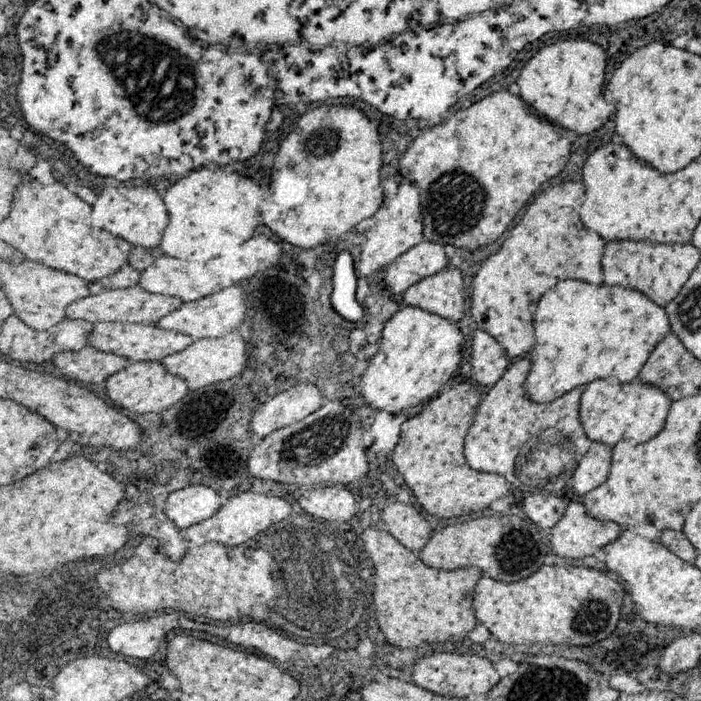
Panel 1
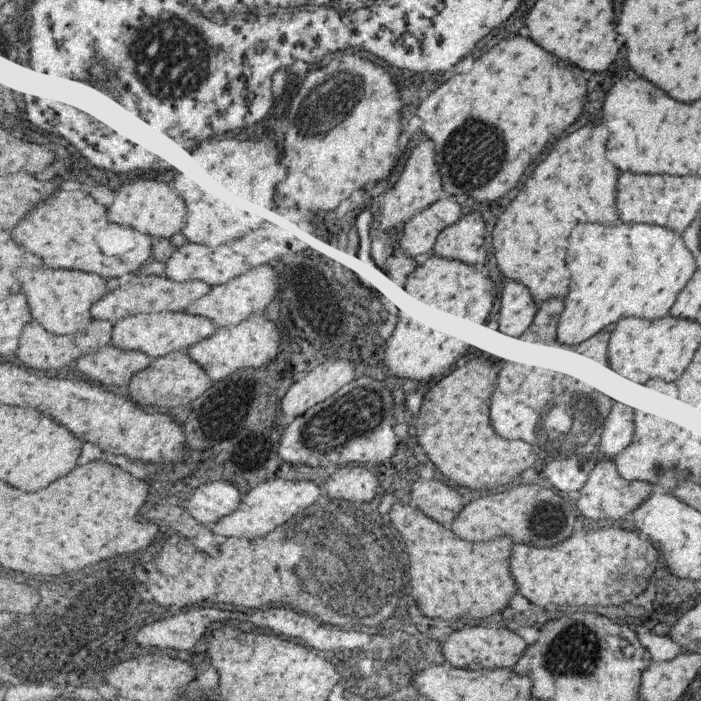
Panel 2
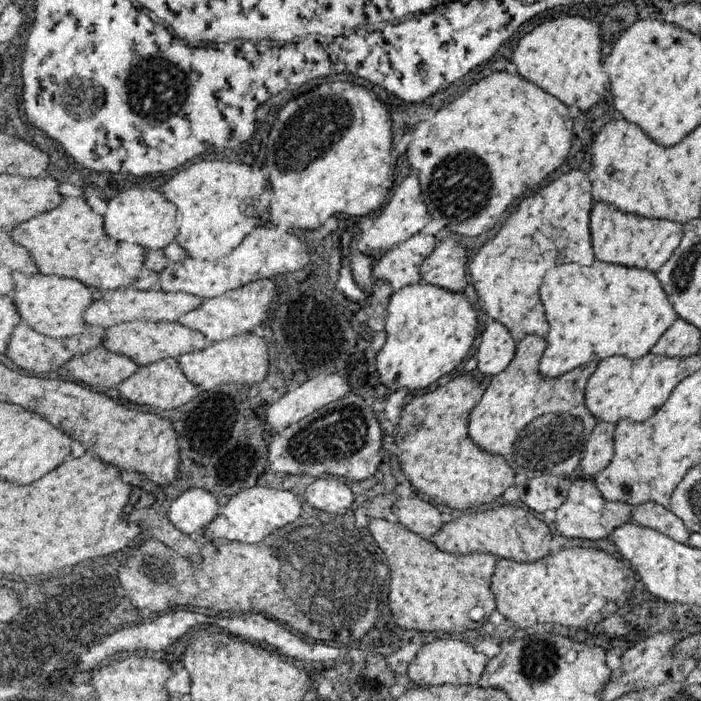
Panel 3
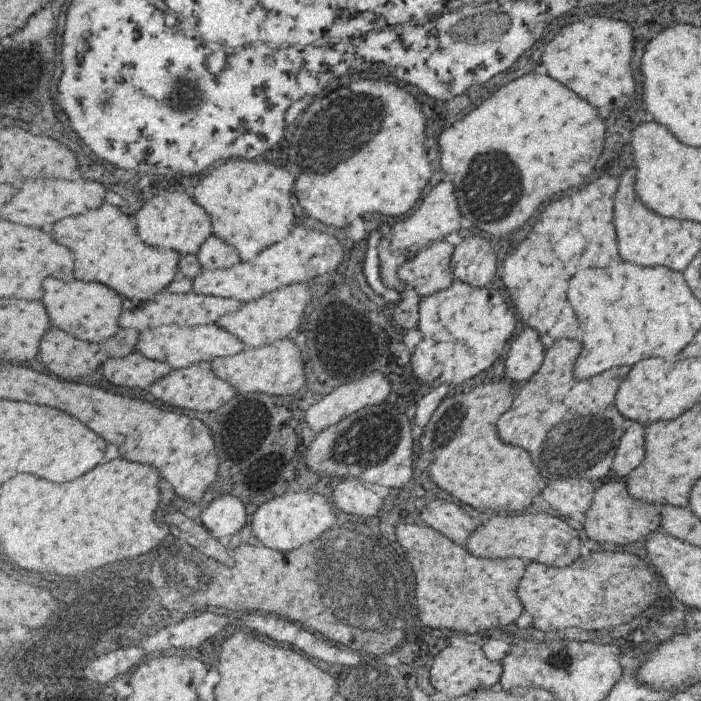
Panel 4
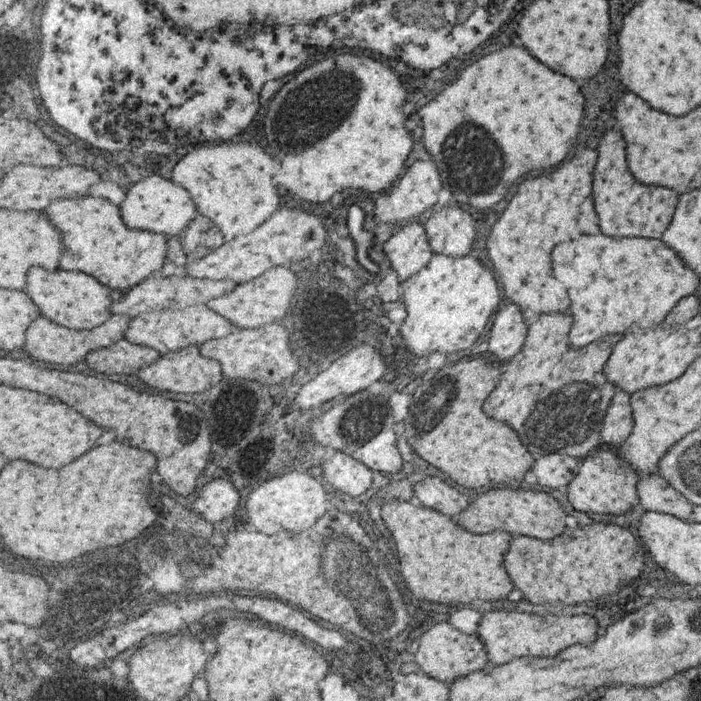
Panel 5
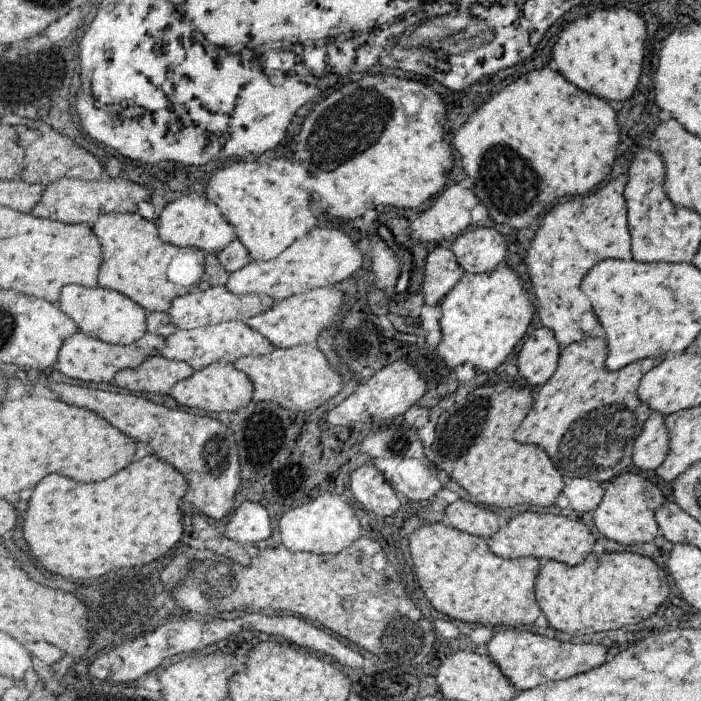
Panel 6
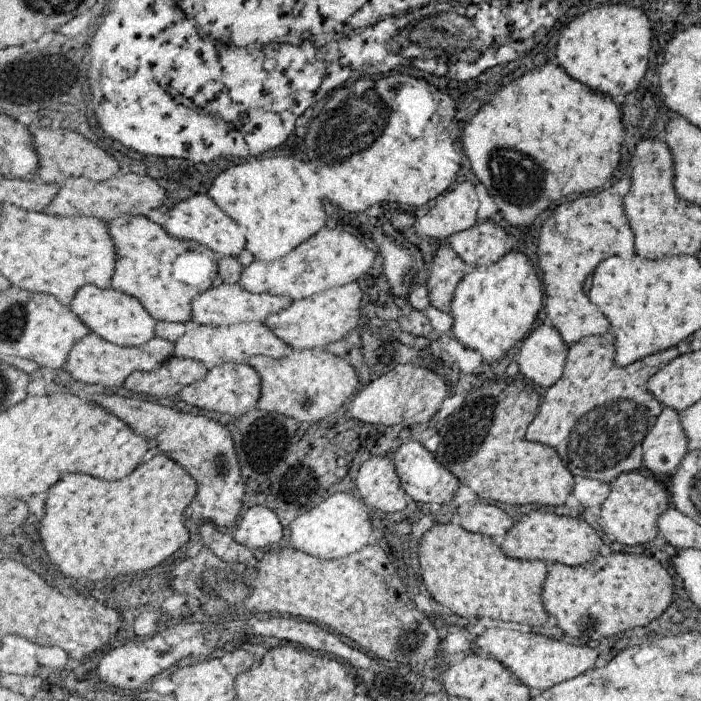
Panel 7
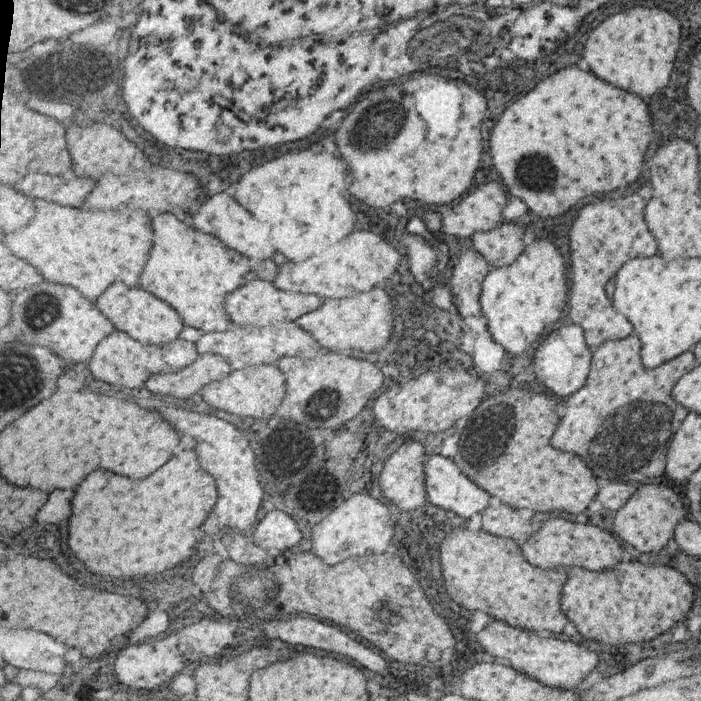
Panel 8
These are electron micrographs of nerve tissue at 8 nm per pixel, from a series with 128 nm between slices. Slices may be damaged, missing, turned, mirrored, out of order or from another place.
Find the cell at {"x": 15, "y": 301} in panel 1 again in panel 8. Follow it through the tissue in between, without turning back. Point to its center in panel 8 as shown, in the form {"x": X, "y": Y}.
{"x": 136, "y": 313}

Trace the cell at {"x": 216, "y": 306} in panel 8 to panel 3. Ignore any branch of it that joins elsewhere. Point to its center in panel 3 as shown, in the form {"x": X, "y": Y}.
{"x": 71, "y": 242}

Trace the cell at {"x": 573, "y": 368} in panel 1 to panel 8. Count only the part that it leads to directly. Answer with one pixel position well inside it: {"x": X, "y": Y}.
{"x": 673, "y": 305}

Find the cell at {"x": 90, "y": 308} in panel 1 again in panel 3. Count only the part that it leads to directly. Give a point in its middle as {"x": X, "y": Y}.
{"x": 120, "y": 307}

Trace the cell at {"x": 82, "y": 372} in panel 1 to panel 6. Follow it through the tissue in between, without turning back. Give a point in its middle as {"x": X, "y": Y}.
{"x": 160, "y": 375}

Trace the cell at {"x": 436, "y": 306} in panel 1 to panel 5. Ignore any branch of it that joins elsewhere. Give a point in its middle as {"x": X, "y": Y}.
{"x": 451, "y": 233}

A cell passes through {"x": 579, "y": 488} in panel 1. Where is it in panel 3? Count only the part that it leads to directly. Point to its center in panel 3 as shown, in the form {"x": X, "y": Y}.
{"x": 601, "y": 451}

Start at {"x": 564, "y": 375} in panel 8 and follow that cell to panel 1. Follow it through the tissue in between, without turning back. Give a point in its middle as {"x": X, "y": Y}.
{"x": 490, "y": 363}

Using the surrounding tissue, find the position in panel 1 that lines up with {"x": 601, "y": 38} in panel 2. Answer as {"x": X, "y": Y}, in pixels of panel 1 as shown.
{"x": 601, "y": 98}

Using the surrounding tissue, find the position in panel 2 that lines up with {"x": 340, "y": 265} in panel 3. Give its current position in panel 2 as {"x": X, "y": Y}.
{"x": 367, "y": 238}

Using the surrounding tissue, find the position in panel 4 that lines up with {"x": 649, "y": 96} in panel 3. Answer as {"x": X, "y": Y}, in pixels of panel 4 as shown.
{"x": 672, "y": 101}

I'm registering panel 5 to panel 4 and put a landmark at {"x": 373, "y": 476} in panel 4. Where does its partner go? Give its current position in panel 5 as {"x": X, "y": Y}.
{"x": 352, "y": 455}

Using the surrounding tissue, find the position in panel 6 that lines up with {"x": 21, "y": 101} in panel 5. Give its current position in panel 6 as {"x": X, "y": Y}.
{"x": 50, "y": 114}

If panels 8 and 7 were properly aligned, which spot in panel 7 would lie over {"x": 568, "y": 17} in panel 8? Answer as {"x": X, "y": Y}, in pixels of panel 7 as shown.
{"x": 545, "y": 12}

